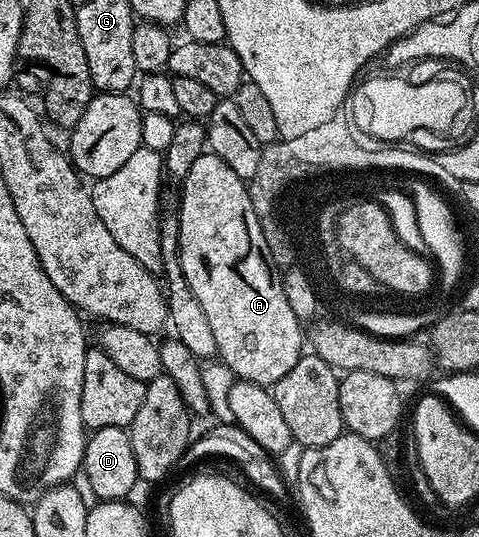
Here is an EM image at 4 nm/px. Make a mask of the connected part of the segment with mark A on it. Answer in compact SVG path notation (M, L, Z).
M204 153L201 157L197 157L197 161L193 161L193 169L189 169L189 173L181 180L181 187L183 187L183 196L180 197L179 208L177 208L180 221L180 265L185 273L185 281L189 281L189 289L193 289L193 297L197 297L197 301L201 301L201 309L205 309L205 318L209 321L209 326L213 329L213 338L217 341L218 358L229 367L236 380L244 379L250 383L270 388L277 381L281 381L281 377L285 377L285 373L289 373L289 369L293 369L293 365L297 365L299 356L304 354L305 331L299 328L302 327L301 320L295 316L293 309L289 309L289 301L269 262L261 221L257 221L257 213L253 213L253 201L247 192L247 183L241 177L237 177L237 173L233 173L233 169L229 169L229 165L225 165L225 161L221 161L221 157Z

